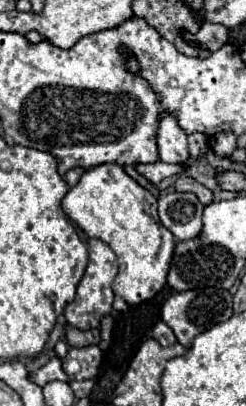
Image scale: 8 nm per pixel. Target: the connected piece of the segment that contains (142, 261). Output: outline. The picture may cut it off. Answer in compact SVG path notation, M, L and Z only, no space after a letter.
M103 163L103 165L87 169L81 175L79 183L71 187L69 193L65 195L63 209L69 215L69 219L73 219L89 237L97 237L105 241L115 251L117 263L119 263L119 273L113 281L115 295L123 297L129 305L137 305L137 303L143 303L155 297L163 289L167 271L169 271L169 263L171 263L171 255L175 249L175 237L169 229L161 225L157 211L157 199L153 197L153 193L141 187L133 177L129 177L121 165Z

